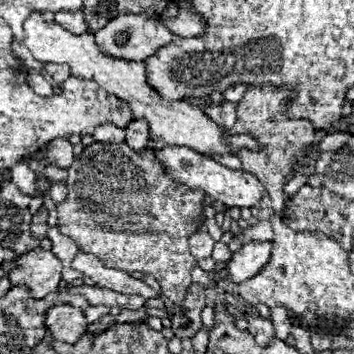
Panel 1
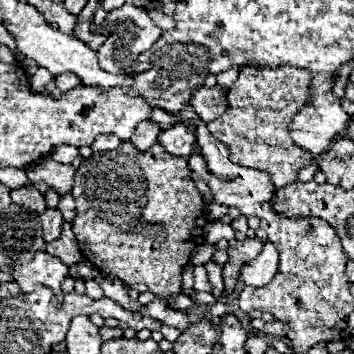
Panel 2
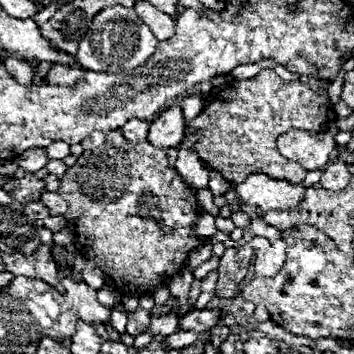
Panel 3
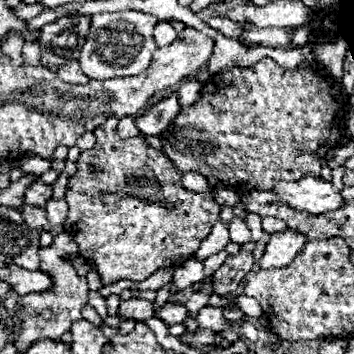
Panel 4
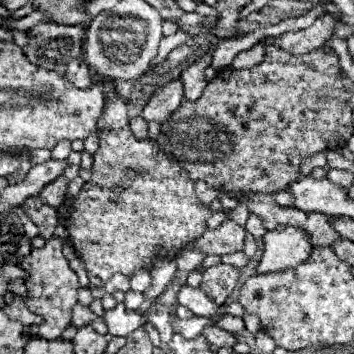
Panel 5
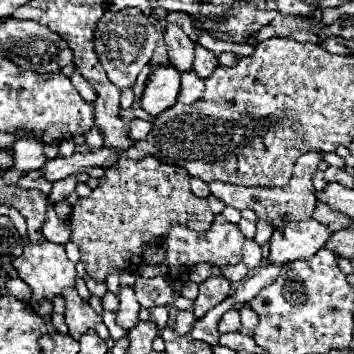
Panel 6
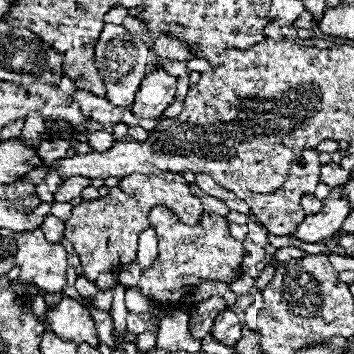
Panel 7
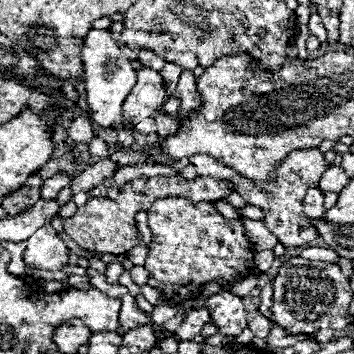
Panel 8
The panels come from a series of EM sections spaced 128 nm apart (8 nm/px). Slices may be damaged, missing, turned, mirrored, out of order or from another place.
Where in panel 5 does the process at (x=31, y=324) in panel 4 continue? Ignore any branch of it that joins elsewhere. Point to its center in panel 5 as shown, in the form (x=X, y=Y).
(x=53, y=287)

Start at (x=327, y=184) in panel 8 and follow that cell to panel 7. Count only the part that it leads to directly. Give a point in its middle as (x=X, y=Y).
(x=333, y=174)

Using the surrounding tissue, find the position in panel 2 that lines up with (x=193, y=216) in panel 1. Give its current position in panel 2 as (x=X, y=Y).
(x=194, y=222)

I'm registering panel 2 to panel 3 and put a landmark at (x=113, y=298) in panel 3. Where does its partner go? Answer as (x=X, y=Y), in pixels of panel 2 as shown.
(x=111, y=295)

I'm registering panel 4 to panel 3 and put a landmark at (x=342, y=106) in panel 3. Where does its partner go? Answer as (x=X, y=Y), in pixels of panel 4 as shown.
(x=345, y=104)

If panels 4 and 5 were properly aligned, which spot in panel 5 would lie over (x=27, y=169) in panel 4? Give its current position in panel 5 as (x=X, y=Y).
(x=34, y=167)

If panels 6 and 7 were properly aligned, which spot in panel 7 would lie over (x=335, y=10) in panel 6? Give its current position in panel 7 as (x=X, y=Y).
(x=325, y=3)

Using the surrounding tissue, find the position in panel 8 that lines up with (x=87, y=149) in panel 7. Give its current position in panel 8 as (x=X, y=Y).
(x=80, y=152)

